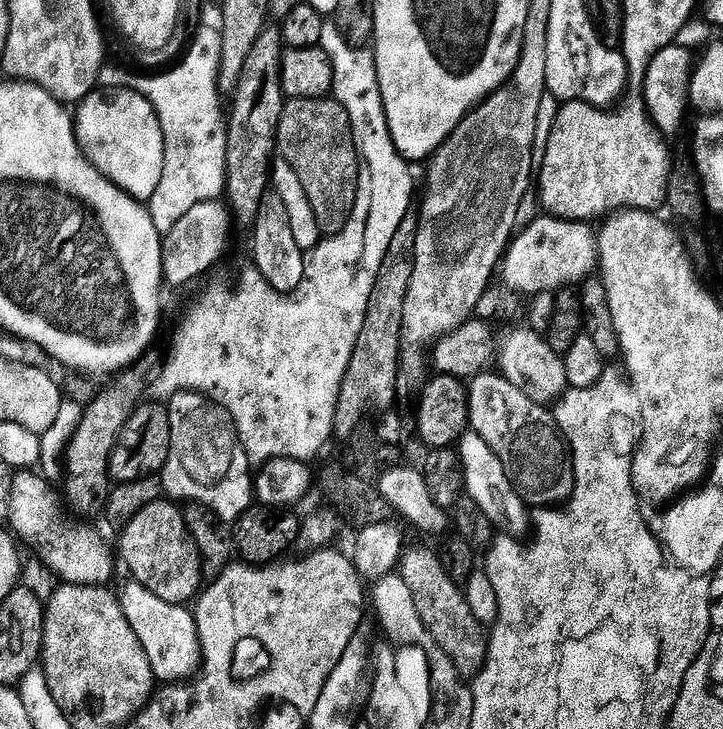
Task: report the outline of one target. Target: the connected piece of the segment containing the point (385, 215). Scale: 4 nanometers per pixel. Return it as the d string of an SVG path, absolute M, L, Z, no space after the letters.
M356 100L356 112L360 112L360 124L354 128L360 128L360 136L356 139L356 147L360 149L363 163L370 170L371 189L373 198L371 199L370 216L372 228L368 228L368 244L376 248L376 244L390 244L390 240L402 223L402 218L406 217L408 211L414 208L412 195L416 192L416 184L412 181L412 172L409 161L400 155L396 149L396 143L392 141L392 135L388 129L388 117L384 115L384 104L376 104L376 100Z

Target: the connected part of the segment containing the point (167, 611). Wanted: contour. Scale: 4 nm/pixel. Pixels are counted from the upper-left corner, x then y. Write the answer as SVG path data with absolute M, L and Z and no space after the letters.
M133 580L128 582L123 592L121 590L120 601L131 629L146 650L157 681L164 684L184 682L201 669L203 648L200 647L195 615L185 605L168 603L158 598L144 584Z

